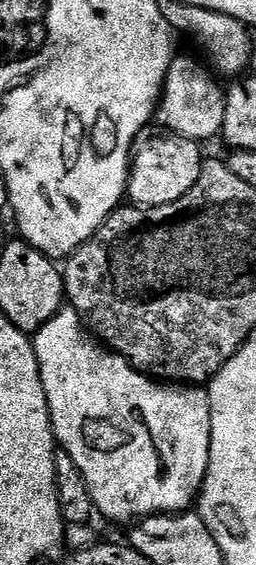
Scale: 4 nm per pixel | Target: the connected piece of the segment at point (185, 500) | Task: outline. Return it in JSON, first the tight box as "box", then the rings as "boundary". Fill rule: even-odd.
{"box":[32,306,211,522],"boundary":[[[62,306],[53,318],[32,337],[33,349],[41,367],[43,390],[49,403],[49,417],[53,423],[53,434],[60,447],[71,454],[71,462],[79,466],[79,474],[83,474],[83,482],[87,482],[87,490],[91,490],[94,509],[101,512],[109,520],[129,520],[136,522],[147,516],[176,514],[194,507],[198,499],[201,483],[205,480],[211,450],[211,402],[209,393],[201,386],[182,386],[176,382],[158,382],[143,372],[130,366],[122,356],[105,347],[91,335],[88,328],[79,318],[75,309]]]}

